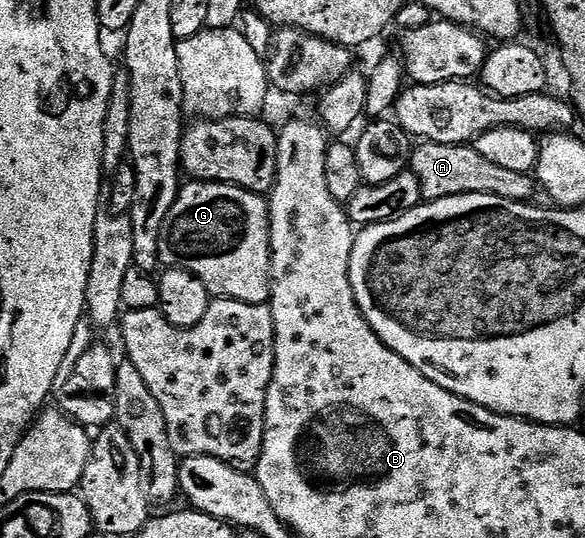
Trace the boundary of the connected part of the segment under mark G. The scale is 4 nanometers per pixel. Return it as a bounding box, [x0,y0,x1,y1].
[160,182,272,303]

